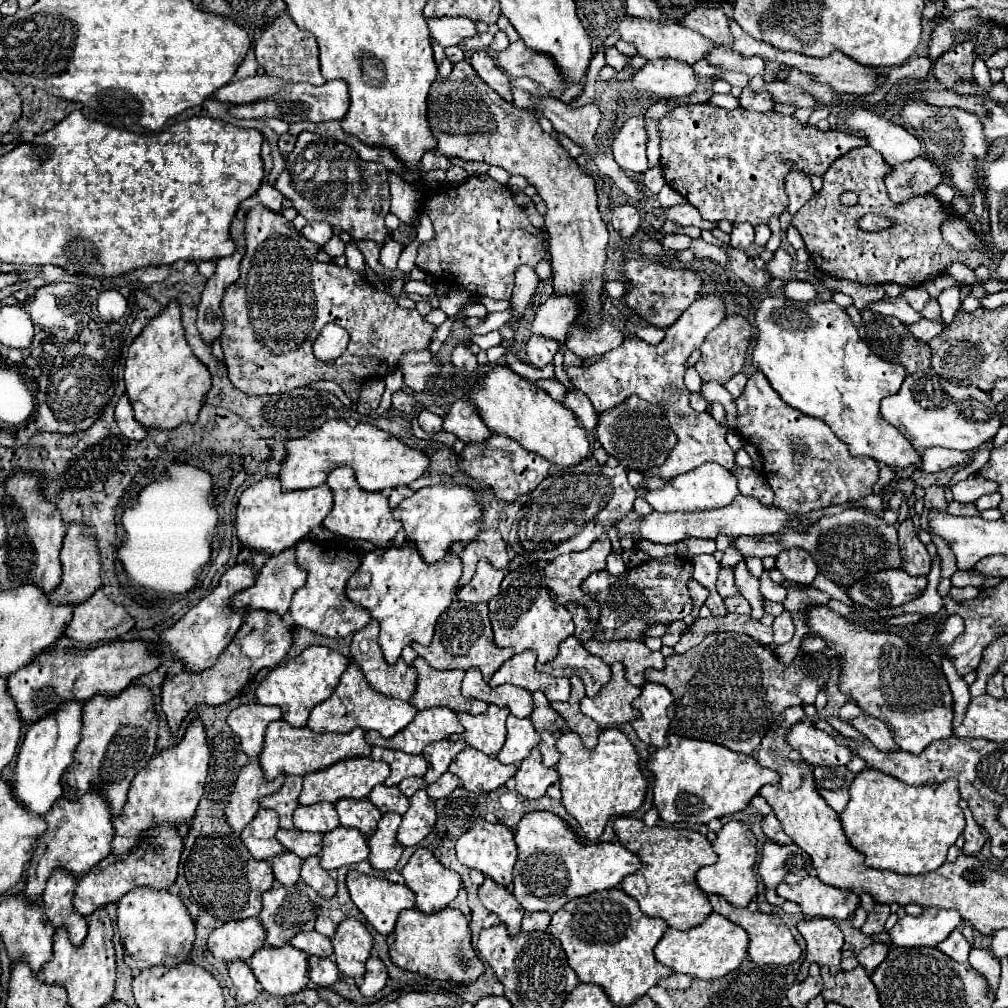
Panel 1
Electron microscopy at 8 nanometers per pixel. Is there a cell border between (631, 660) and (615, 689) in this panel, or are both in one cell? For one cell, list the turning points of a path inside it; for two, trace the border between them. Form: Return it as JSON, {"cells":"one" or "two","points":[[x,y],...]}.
{"cells":"two","points":[[610,666],[613,663],[623,665],[625,679],[631,685],[642,688]]}

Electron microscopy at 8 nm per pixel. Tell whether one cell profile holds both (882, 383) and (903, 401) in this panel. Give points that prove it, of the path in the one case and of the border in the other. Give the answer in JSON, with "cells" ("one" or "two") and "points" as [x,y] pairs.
{"cells":"two","points":[[906,374],[900,391],[882,400],[880,412],[884,420],[889,421],[891,425],[902,431],[903,435],[917,448],[917,451],[922,452]]}

